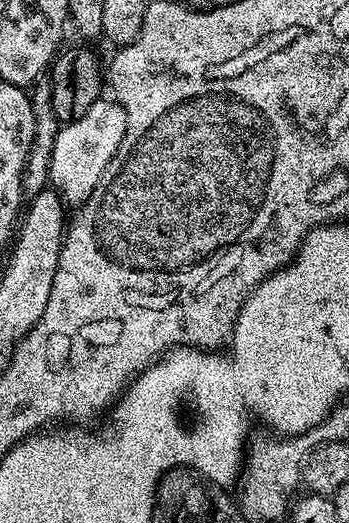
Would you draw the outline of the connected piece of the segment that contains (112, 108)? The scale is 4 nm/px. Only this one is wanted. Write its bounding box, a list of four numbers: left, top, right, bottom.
[49,99,127,207]

